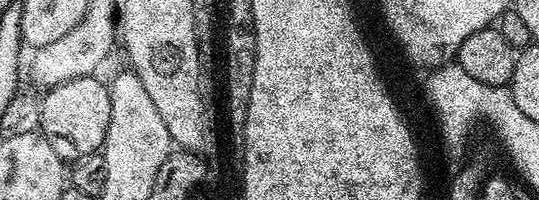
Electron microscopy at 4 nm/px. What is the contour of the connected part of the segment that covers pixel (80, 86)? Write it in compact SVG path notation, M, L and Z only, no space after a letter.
M82 76L76 80L66 81L47 90L39 100L40 125L39 133L48 139L50 146L63 161L75 161L84 159L88 155L97 154L103 148L106 129L110 125L110 91L93 76Z

